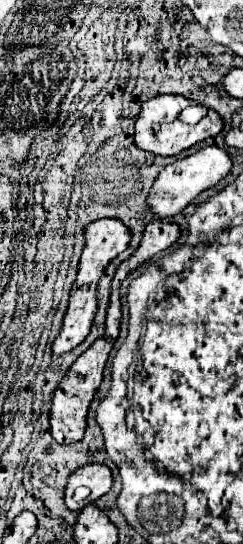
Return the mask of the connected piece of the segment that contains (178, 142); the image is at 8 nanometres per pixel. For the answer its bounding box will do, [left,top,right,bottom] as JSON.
[133,94,223,156]

